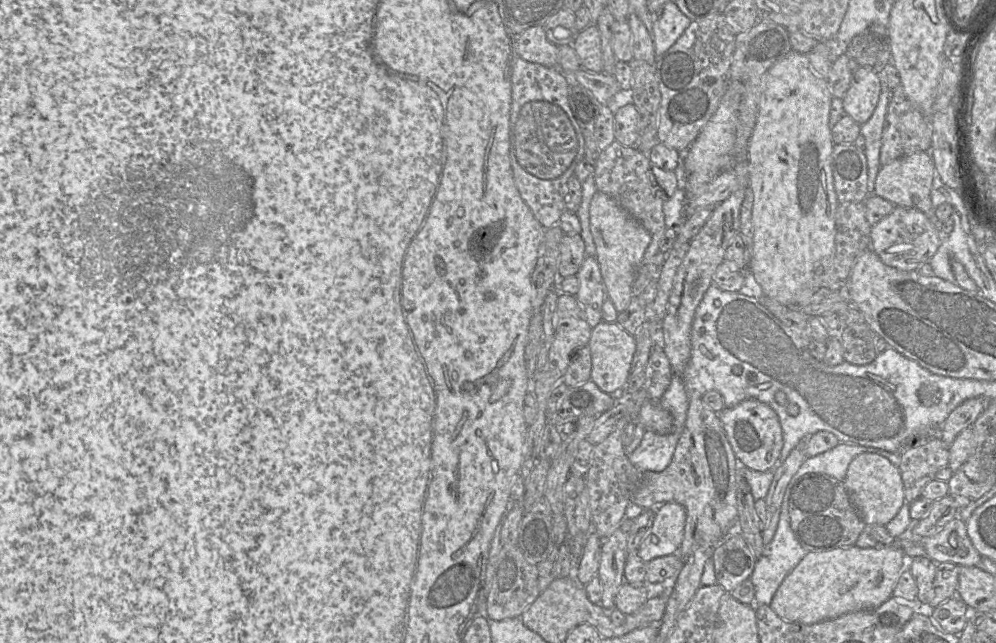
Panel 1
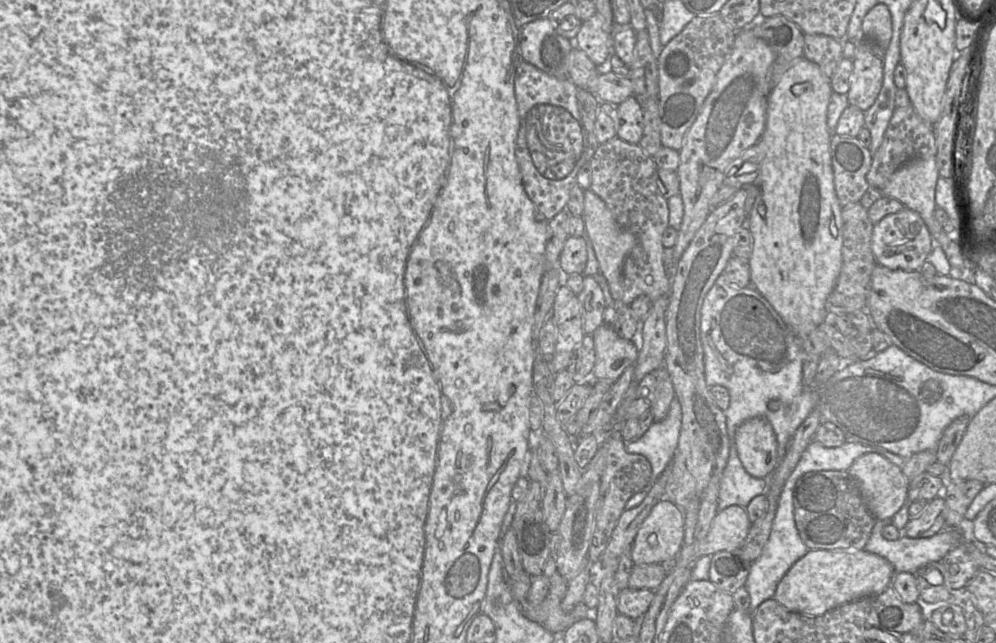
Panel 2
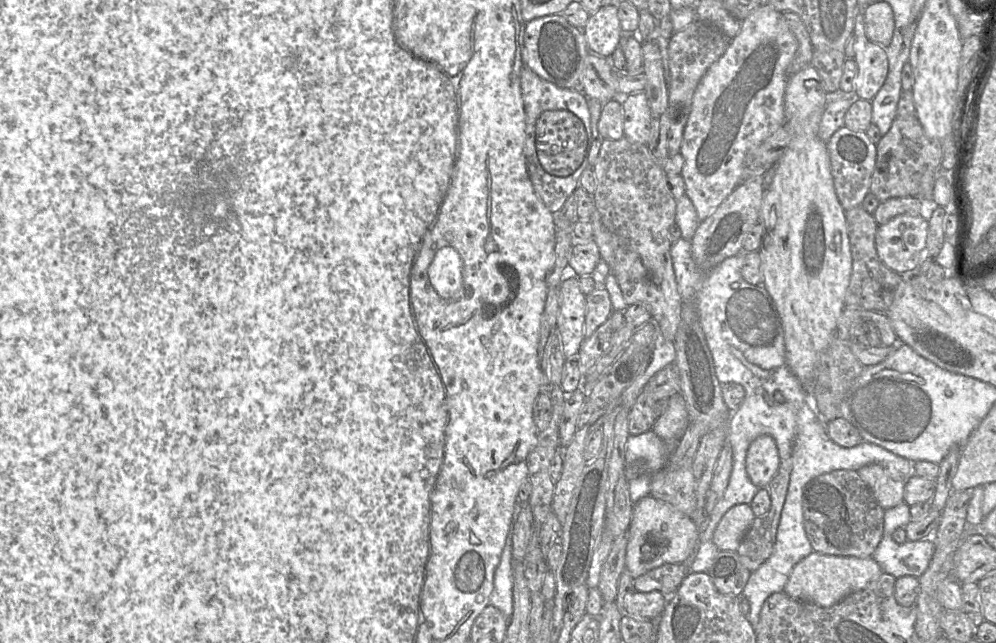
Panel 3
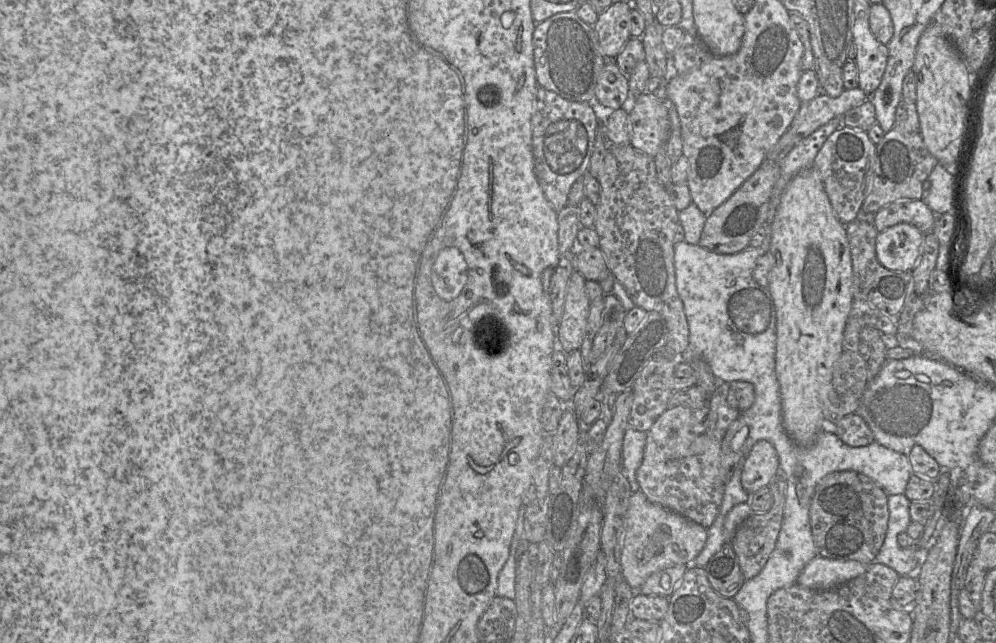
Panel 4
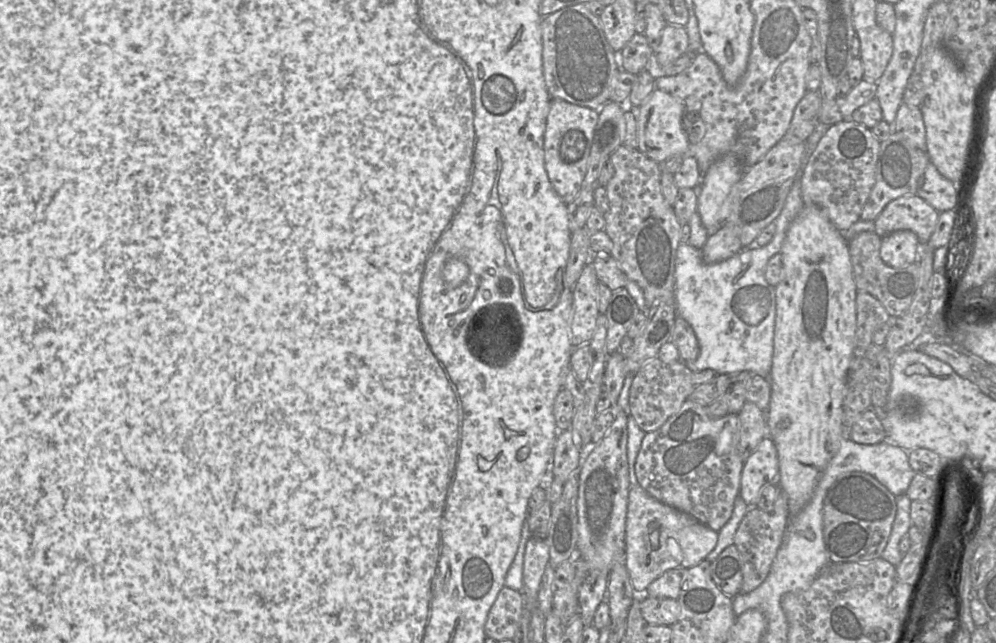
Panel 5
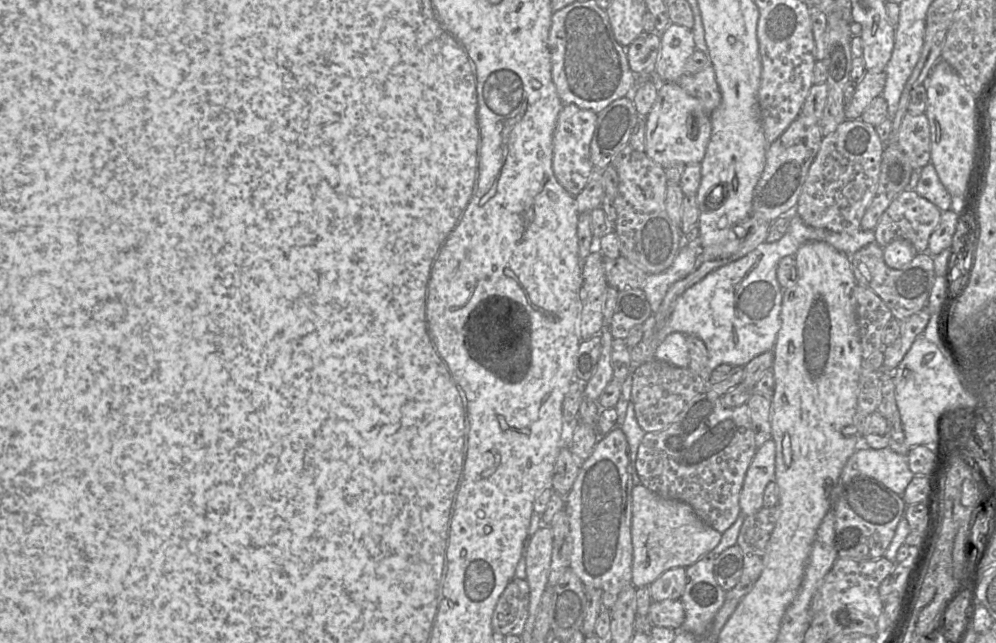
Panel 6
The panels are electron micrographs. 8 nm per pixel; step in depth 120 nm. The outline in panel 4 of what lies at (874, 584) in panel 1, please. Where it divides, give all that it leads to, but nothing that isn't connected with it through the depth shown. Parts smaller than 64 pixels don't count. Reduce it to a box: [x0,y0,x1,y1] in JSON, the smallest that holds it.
[796,555,867,590]

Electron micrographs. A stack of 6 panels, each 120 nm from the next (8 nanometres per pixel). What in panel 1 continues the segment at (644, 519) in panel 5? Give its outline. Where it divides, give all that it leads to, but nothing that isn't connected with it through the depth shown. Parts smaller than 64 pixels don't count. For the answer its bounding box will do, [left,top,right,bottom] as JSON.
[637,502,686,563]

